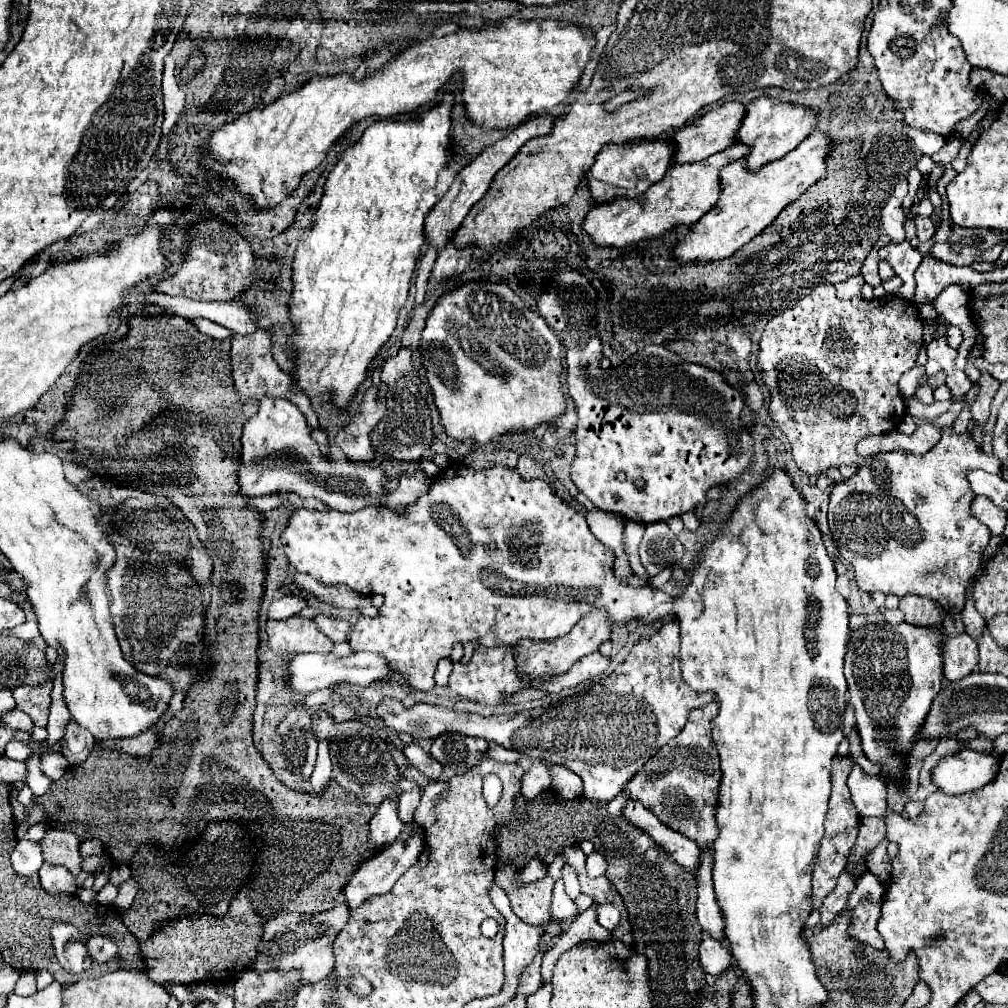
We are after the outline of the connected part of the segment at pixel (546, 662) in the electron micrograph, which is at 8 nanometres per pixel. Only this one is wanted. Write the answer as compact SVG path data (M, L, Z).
M592 611L590 615L586 615L586 619L582 619L582 623L578 623L564 637L558 637L552 641L520 639L516 643L516 657L514 657L516 667L518 667L518 677L522 679L522 683L526 687L534 687L534 685L540 685L544 681L550 681L552 677L566 673L584 655L598 651L600 643L604 643L608 639L610 639L610 625L606 623L606 615L602 615L602 611Z

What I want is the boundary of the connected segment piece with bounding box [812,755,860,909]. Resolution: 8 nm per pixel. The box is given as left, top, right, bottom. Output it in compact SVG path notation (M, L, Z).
M834 755L832 759L832 795L828 801L828 817L824 823L824 839L816 857L816 867L812 873L812 907L818 909L828 893L834 891L838 875L844 871L848 863L848 853L854 847L856 835L858 835L858 825L860 825L860 815L850 799L850 789L848 789L848 775L854 767L854 761L850 755Z

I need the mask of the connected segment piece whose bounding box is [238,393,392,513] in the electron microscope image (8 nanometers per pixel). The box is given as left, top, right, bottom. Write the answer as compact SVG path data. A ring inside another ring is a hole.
M266 393L260 399L258 413L244 425L242 467L238 469L242 495L262 497L270 493L298 493L316 497L336 511L360 511L364 507L382 507L388 499L386 485L392 481L378 465L364 461L332 461L320 453L312 439L312 429L300 409L288 399Z

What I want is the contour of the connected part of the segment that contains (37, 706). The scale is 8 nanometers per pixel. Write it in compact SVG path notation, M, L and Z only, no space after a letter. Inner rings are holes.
M44 679L42 685L28 685L28 687L16 687L14 699L18 703L18 709L24 711L34 725L44 727L48 723L48 709L52 703L52 679Z

